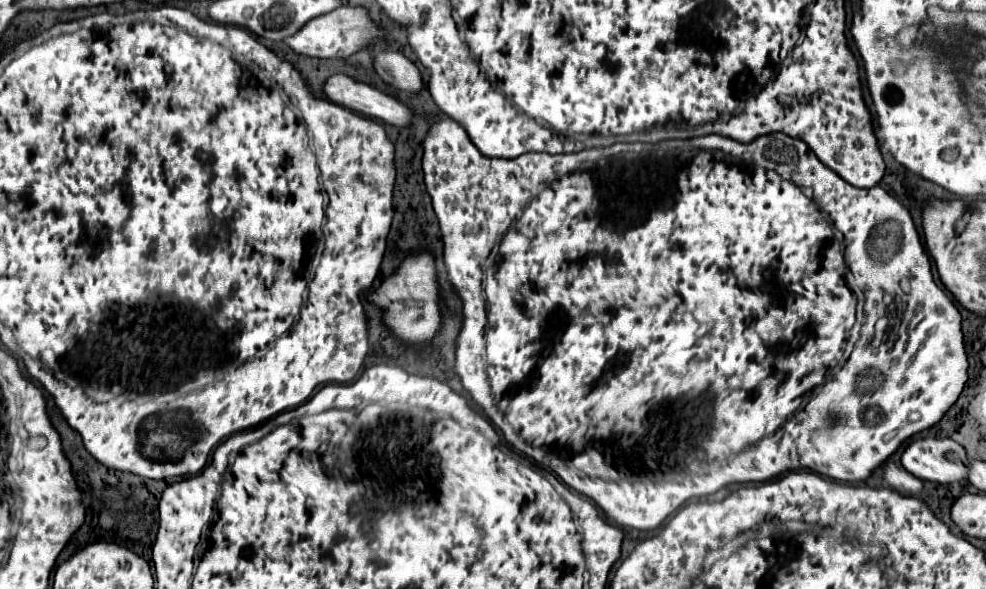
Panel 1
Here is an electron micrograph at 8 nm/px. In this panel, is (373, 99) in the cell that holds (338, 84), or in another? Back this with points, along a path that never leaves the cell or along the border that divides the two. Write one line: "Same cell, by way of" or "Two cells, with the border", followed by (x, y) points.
Same cell, by way of (355, 98)

